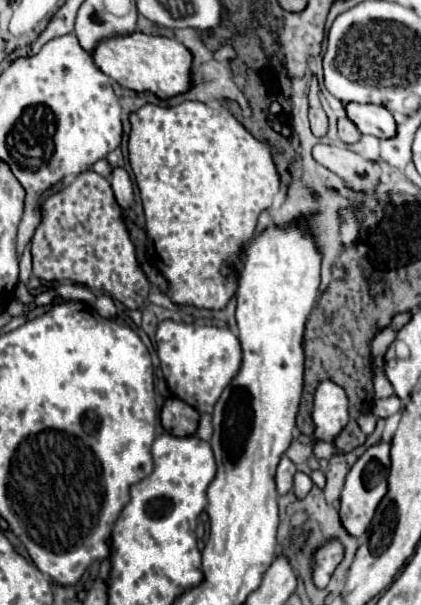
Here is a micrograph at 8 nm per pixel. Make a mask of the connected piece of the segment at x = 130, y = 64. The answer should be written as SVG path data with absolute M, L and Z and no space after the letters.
M135 31L131 35L113 37L109 41L99 43L99 47L93 51L93 61L105 75L113 77L119 85L133 89L137 93L151 91L159 99L177 97L193 87L191 79L193 55L185 45L181 45L175 39L151 37Z

